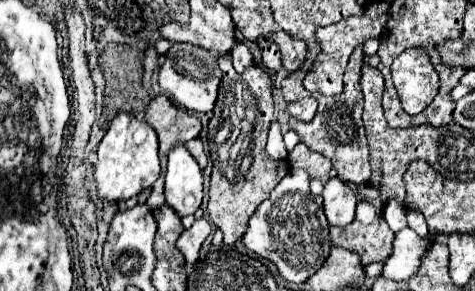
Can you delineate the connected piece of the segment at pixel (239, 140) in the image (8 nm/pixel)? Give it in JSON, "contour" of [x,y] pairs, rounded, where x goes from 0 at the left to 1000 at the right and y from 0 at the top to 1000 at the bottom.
{"contour":[[[457,189],[457,210],[469,244],[469,271],[465,271],[465,313],[448,375],[448,402],[440,409],[440,519],[444,519],[444,553],[448,553],[448,595],[444,595],[436,725],[453,780],[469,794],[469,814],[474,814],[469,835],[491,842],[516,808],[520,759],[537,732],[537,718],[558,684],[566,684],[571,656],[600,608],[592,601],[592,581],[600,588],[600,553],[579,553],[558,526],[562,450],[575,416],[575,320],[571,320],[566,258],[545,230],[524,230],[516,258],[499,258],[499,244],[491,244],[482,189]]]}

